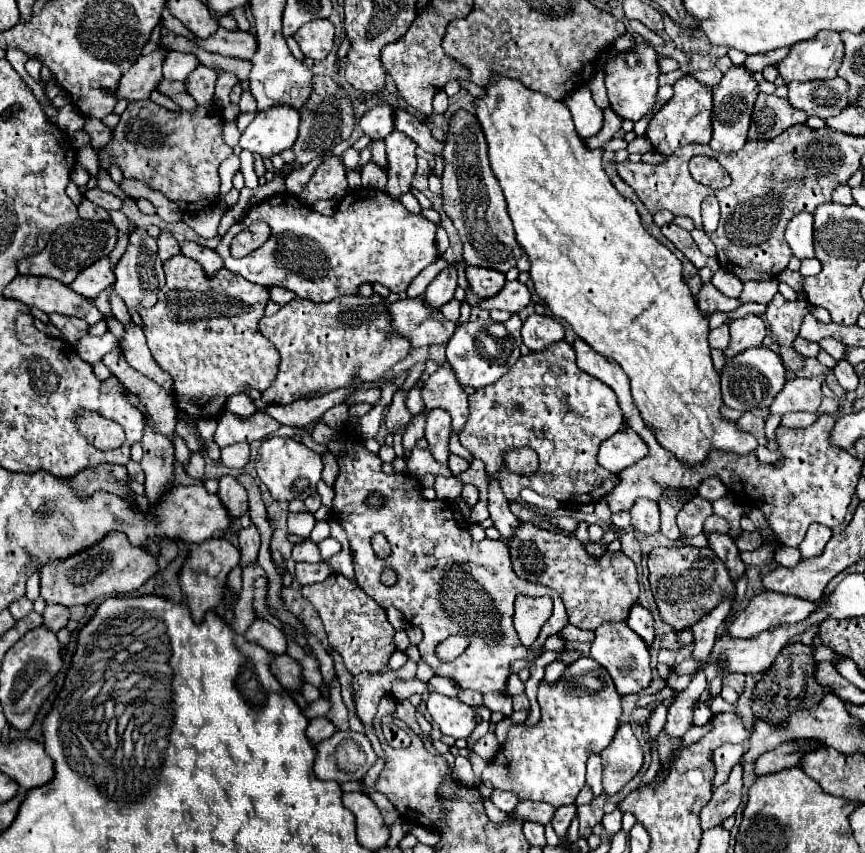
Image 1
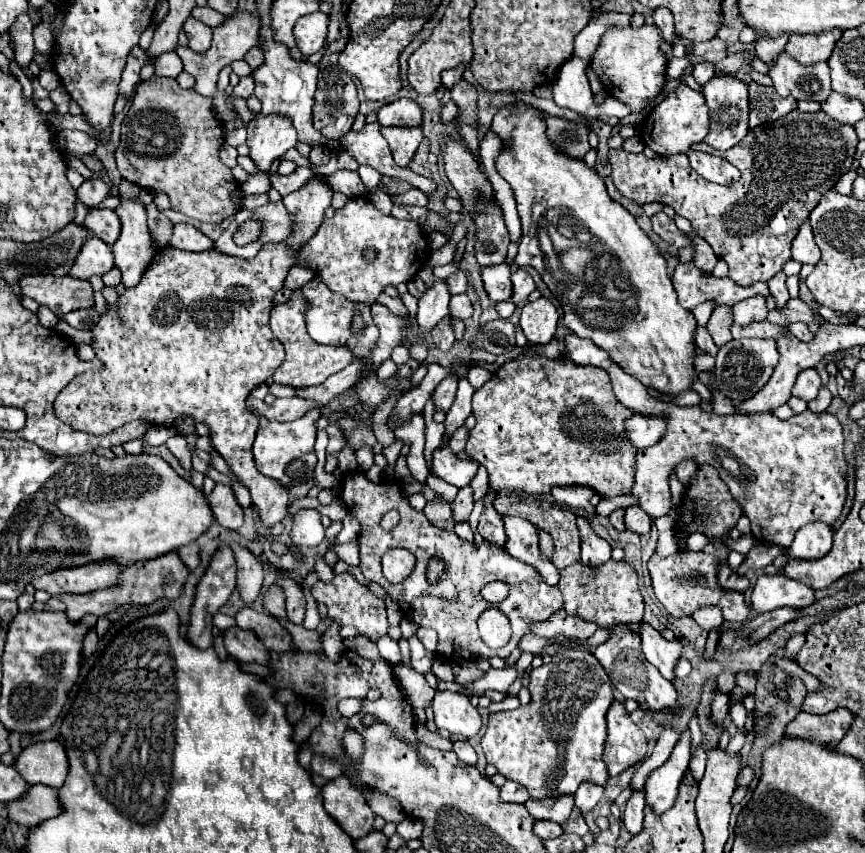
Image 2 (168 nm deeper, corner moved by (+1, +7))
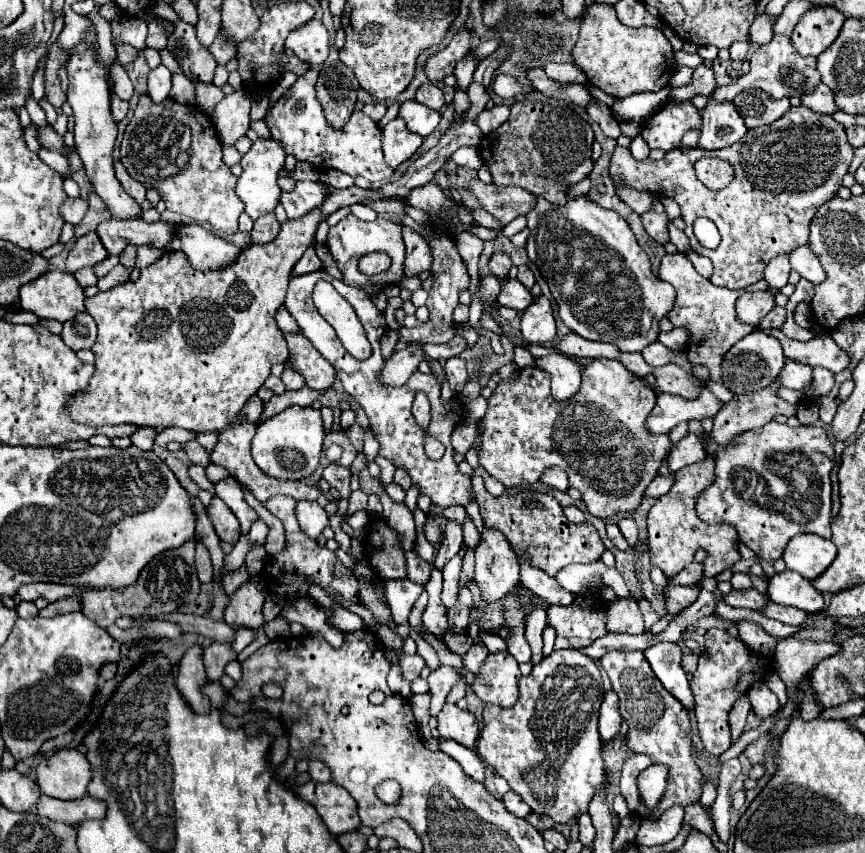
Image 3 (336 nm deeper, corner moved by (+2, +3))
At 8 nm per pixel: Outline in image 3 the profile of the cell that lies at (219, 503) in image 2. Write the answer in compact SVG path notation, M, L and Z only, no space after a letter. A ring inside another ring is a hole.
M212 498L212 504L208 508L208 516L210 516L212 526L222 542L228 542L228 544L238 542L238 538L240 538L238 518L232 514L232 510L220 498Z

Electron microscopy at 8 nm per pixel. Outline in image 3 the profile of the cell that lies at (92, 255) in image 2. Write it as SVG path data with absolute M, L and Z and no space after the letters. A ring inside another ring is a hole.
M88 232L88 234L80 236L80 238L74 242L74 246L72 246L72 250L70 250L68 258L66 258L66 272L74 274L74 272L80 270L80 268L96 266L96 264L102 262L106 256L108 256L108 252L106 252L106 248L102 246L98 234L96 234L96 232Z

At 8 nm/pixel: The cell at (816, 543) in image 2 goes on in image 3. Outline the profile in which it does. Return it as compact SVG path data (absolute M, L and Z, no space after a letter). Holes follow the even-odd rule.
M794 536L784 550L784 562L788 570L800 572L810 582L816 580L836 558L836 546L832 540L820 536Z

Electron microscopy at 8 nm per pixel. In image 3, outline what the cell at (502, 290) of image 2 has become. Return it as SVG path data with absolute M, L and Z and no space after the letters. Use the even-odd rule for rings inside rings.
M508 278L500 290L500 296L498 296L498 304L502 306L502 302L512 302L512 308L518 310L518 312L524 312L532 302L534 302L534 296L532 292L516 278Z

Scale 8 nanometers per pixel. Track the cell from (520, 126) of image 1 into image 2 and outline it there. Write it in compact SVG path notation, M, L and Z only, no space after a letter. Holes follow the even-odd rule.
M509 104L503 106L491 122L491 132L501 138L501 150L497 158L497 172L511 184L517 200L517 212L523 226L523 236L519 242L519 252L515 258L517 266L525 266L525 254L527 254L527 266L533 266L541 272L545 284L553 292L555 298L563 300L561 292L555 288L553 276L547 272L545 256L539 248L539 228L541 222L565 222L565 226L573 228L573 224L581 224L583 230L587 230L593 238L597 238L603 246L609 248L609 254L615 256L617 264L623 270L623 276L629 282L629 294L631 294L631 310L573 310L567 302L563 302L563 322L569 330L573 330L581 338L589 338L595 344L599 344L603 350L611 354L611 358L629 374L639 378L647 388L657 390L665 396L677 396L685 390L693 390L693 380L697 378L695 372L695 330L697 320L691 316L689 310L677 304L677 294L671 284L671 278L667 274L667 260L659 254L655 244L645 236L645 232L637 226L635 218L615 200L609 198L603 178L595 174L593 168L589 168L583 160L575 160L567 154L559 154L555 150L555 144L547 140L547 122L541 116L537 108L527 108L523 104ZM645 370L649 370L651 380L645 380Z

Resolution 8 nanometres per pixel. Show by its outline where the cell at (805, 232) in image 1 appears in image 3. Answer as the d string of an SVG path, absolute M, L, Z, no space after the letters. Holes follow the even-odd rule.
M800 246L794 252L790 252L790 264L792 270L796 270L802 278L810 280L812 284L820 284L822 280L826 280L826 272L820 260L810 252L808 246Z

